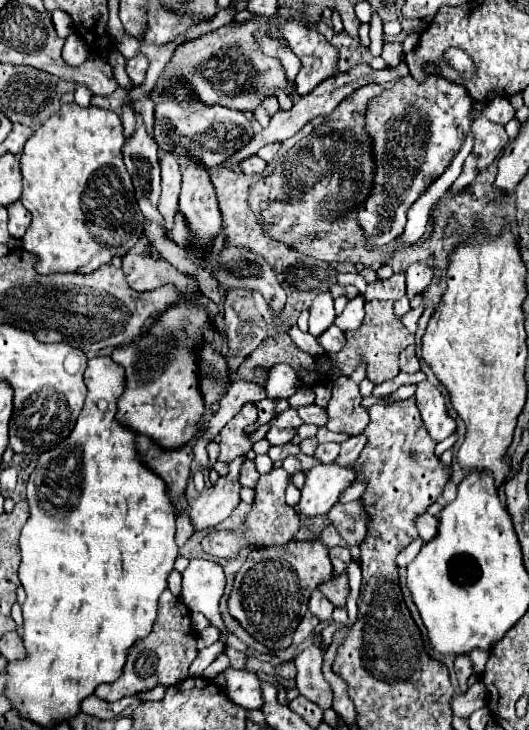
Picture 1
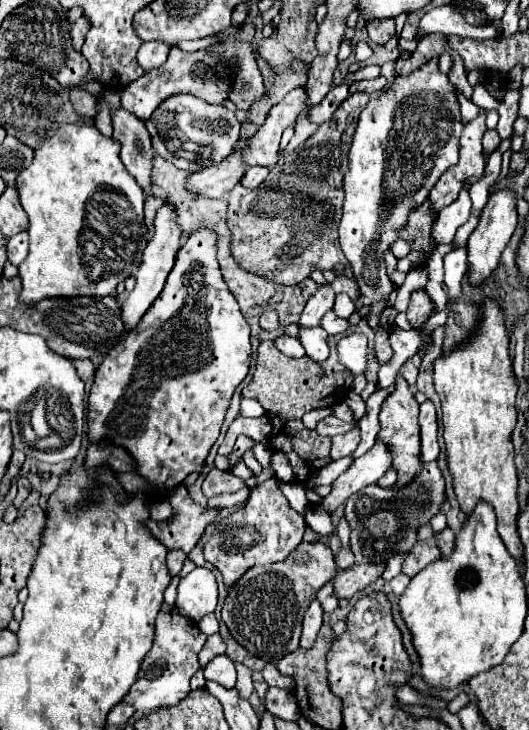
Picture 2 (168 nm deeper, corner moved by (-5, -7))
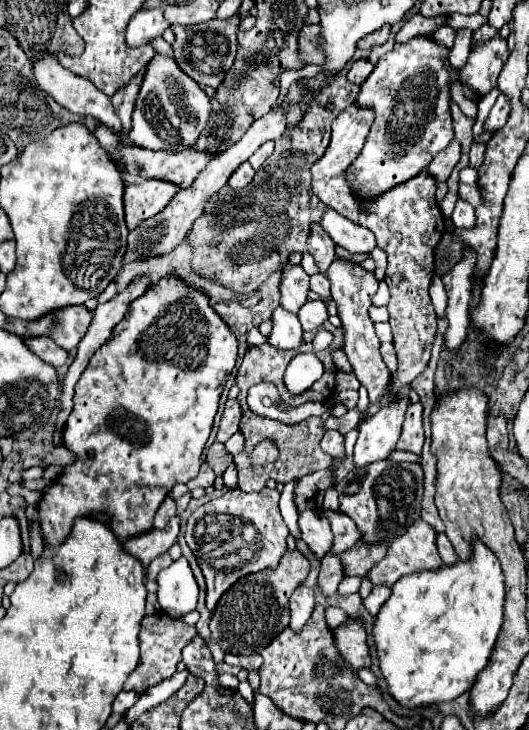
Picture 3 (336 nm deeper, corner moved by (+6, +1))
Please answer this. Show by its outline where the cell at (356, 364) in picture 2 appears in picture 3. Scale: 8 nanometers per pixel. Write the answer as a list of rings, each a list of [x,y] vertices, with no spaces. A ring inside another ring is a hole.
[[[320,330],[320,332],[316,332],[316,338],[314,338],[314,350],[316,352],[326,350],[326,348],[330,348],[330,342],[332,342],[332,334],[326,330]]]

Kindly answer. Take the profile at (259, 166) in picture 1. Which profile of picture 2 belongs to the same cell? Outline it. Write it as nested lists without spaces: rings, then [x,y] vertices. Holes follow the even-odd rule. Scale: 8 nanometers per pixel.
[[[261,166],[247,168],[247,172],[245,172],[245,176],[243,176],[241,184],[249,186],[249,188],[255,188],[255,186],[263,184],[263,180],[267,178],[267,174],[269,174],[269,168],[261,168]]]

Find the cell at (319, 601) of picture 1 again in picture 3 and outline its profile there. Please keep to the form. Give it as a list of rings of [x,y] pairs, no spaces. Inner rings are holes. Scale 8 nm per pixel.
[[[328,554],[328,558],[324,558],[324,562],[322,562],[320,576],[318,576],[320,590],[328,596],[336,594],[336,588],[342,582],[342,578],[344,578],[344,566],[340,564],[340,556]]]

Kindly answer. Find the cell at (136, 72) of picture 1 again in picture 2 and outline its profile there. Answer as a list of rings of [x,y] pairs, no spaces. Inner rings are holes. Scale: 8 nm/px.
[[[145,42],[137,52],[137,62],[145,72],[149,72],[153,68],[159,68],[167,60],[167,54],[169,46],[163,46],[163,42]]]

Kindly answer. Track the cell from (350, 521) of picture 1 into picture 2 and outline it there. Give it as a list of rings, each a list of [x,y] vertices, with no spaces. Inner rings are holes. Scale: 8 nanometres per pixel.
[[[437,460],[427,462],[419,476],[419,482],[411,482],[407,490],[371,484],[347,500],[345,520],[351,526],[351,552],[355,554],[357,564],[379,564],[403,550],[411,550],[417,542],[417,528],[439,512],[439,504],[445,498],[445,478]]]

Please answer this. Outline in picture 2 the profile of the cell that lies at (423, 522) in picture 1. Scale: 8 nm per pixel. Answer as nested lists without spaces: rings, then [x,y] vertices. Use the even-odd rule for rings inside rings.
[[[449,528],[437,532],[437,534],[435,534],[435,540],[437,540],[437,546],[439,546],[439,550],[441,550],[443,556],[445,556],[445,554],[451,554],[453,544],[455,544],[455,534],[453,534]]]

